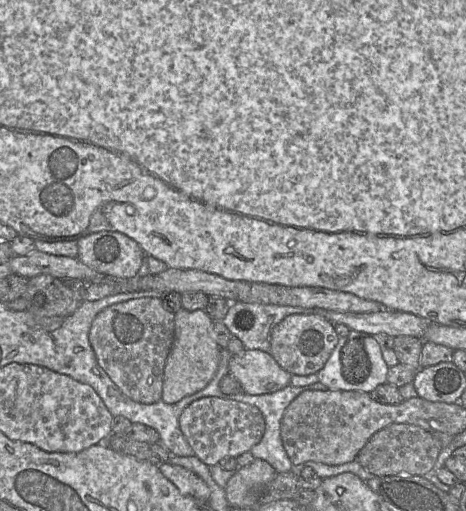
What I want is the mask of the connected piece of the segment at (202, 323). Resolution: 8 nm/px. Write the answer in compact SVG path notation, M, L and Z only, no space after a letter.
M181 308L175 313L175 338L163 376L162 401L165 403L177 403L184 397L204 389L215 376L221 348L214 339L213 322L204 309L187 311Z

